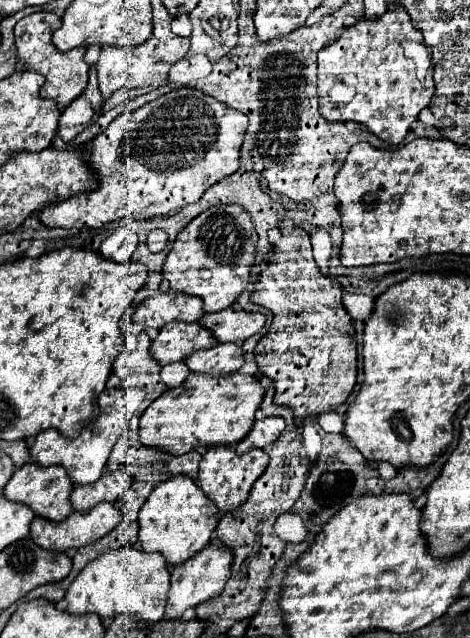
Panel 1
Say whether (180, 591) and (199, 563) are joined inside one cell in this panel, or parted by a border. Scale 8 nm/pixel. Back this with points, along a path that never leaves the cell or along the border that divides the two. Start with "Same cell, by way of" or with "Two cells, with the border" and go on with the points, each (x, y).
Same cell, by way of (188, 576)

